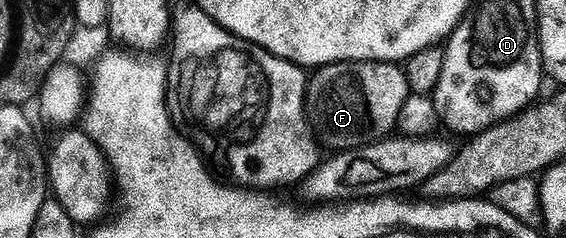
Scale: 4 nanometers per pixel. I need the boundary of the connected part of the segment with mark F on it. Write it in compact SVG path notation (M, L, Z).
M358 62L326 64L311 73L306 84L306 120L310 128L312 124L311 131L315 139L323 147L325 144L332 154L356 152L371 144L379 144L386 134L382 126L377 124L376 116L373 116L372 104L367 95L367 83L363 81L361 63Z

